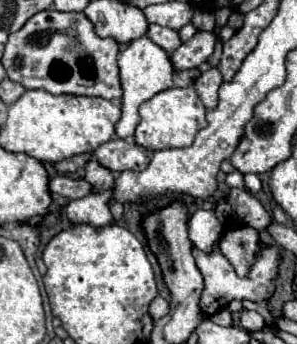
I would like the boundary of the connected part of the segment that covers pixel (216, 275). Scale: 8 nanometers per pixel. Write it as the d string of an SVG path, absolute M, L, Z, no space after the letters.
M214 243L210 253L202 253L200 249L194 247L194 259L196 259L196 267L202 271L204 275L204 291L200 297L200 309L206 317L216 315L218 311L226 309L230 301L234 299L248 299L248 301L268 301L268 297L274 295L276 289L276 279L278 279L278 267L280 267L280 249L274 245L264 245L260 243L260 251L256 255L254 265L250 267L246 277L238 277L234 267L230 265L230 261L222 255L220 245Z

